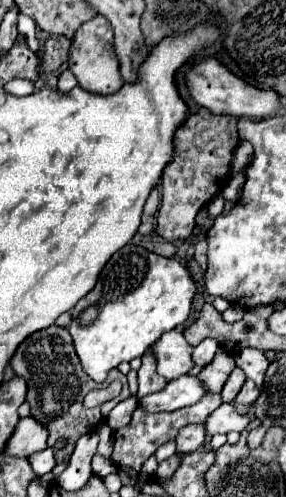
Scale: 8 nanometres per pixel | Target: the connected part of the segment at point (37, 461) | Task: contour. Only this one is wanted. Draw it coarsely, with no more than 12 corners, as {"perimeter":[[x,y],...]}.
{"perimeter":[[67,440],[31,454],[29,460],[37,476],[51,472],[57,450],[67,446]]}

